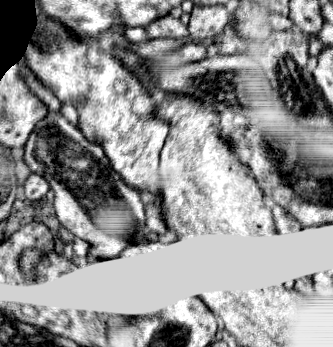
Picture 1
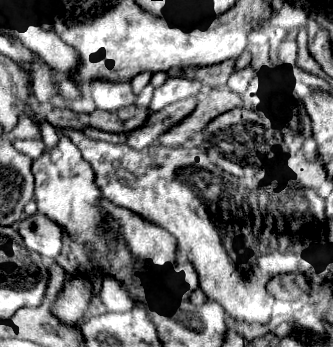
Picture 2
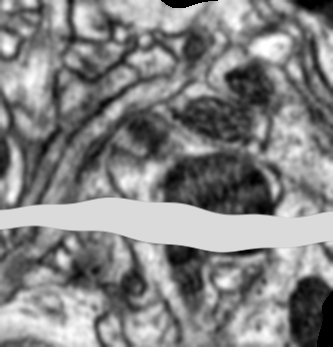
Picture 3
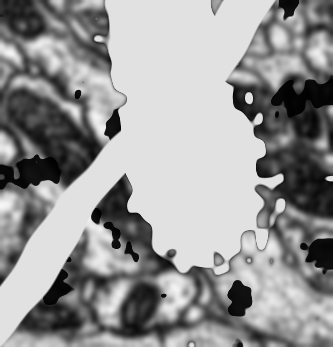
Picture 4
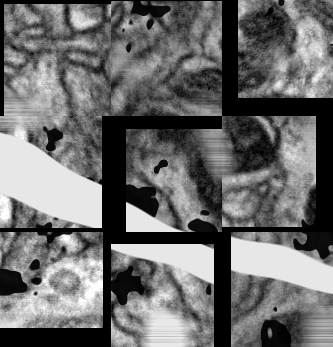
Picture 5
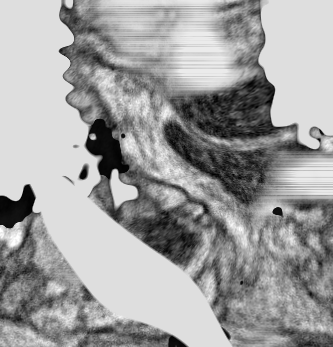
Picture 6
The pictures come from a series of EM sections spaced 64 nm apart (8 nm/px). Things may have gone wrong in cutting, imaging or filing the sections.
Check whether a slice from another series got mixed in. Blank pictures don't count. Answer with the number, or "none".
none

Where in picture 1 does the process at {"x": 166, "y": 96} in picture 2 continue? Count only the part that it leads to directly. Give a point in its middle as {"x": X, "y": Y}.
{"x": 205, "y": 24}

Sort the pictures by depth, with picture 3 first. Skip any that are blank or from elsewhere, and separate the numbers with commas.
3, 5, 2, 6, 4, 1

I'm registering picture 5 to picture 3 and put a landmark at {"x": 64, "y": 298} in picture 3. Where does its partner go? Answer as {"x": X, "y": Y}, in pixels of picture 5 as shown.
{"x": 79, "y": 273}

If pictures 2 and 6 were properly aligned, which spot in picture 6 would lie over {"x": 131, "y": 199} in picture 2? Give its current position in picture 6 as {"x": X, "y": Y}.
{"x": 134, "y": 151}

